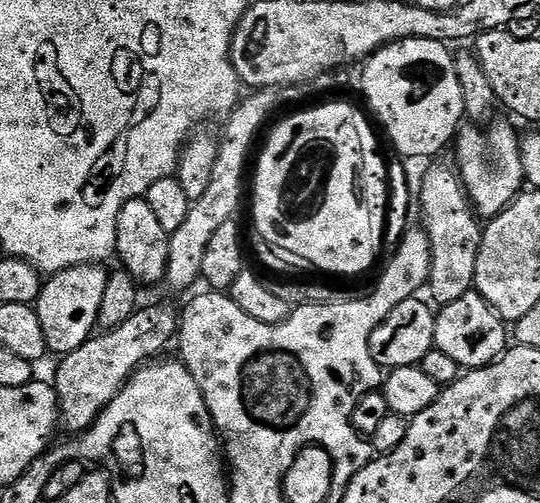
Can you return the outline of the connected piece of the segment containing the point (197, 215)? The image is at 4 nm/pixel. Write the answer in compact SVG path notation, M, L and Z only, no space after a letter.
M258 90L253 94L247 95L238 101L234 111L225 117L224 124L226 129L220 132L218 141L218 157L216 166L212 166L212 182L208 182L208 191L204 193L204 198L193 201L188 210L188 218L184 221L184 226L180 230L173 232L170 238L170 253L168 254L168 270L164 281L165 287L170 287L174 292L182 292L185 288L190 288L194 283L199 283L202 267L204 266L204 254L208 251L208 242L224 222L235 219L239 214L238 207L242 204L242 183L247 183L248 168L246 163L250 160L250 147L254 144L254 135L262 128L262 123L270 116L270 111L274 108L274 103L278 100L279 93L274 90Z

